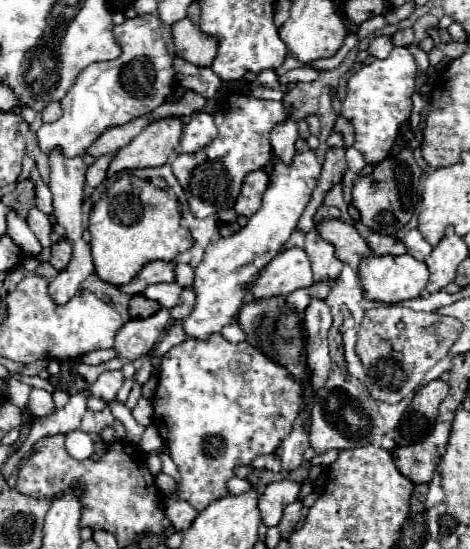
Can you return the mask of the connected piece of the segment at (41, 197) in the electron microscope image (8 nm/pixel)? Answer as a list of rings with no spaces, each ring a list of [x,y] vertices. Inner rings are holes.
[[[32,168],[32,172],[30,172],[30,180],[34,182],[34,188],[36,188],[36,208],[40,208],[44,214],[48,214],[50,222],[56,222],[54,214],[52,214],[52,194],[50,194],[50,188],[42,182],[42,178],[40,178],[36,168]]]

